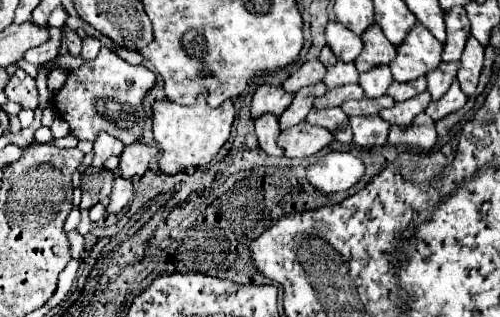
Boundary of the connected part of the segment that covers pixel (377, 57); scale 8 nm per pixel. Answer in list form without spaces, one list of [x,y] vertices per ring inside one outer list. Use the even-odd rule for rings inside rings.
[[[377,23],[371,25],[367,35],[363,35],[361,39],[363,39],[363,51],[355,59],[355,67],[359,73],[371,71],[373,67],[379,67],[379,65],[389,65],[391,59],[395,59],[395,55],[397,55],[395,45],[391,45],[385,39],[385,35]]]

